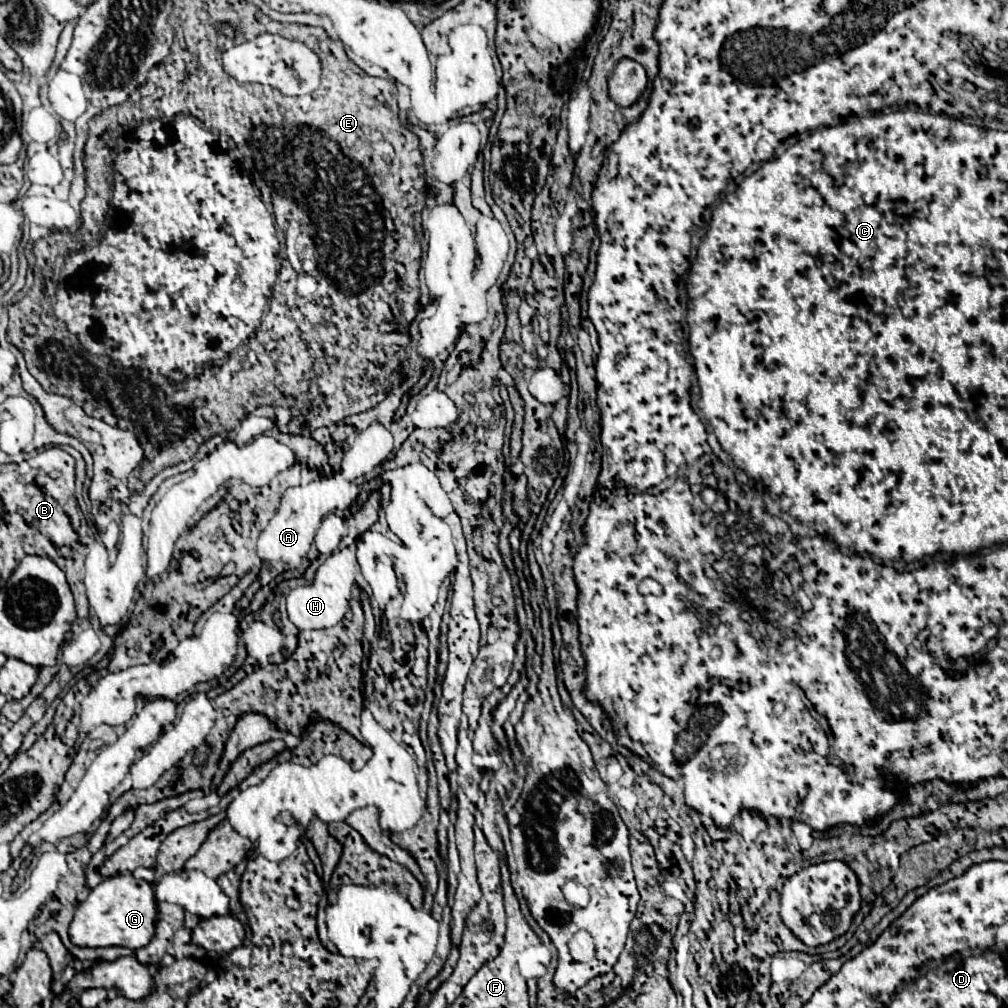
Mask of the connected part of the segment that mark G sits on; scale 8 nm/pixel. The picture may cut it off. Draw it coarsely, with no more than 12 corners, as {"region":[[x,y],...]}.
{"region":[[117,874],[75,910],[75,946],[143,948],[153,884]]}

